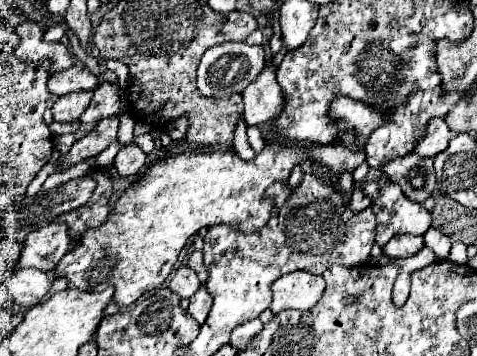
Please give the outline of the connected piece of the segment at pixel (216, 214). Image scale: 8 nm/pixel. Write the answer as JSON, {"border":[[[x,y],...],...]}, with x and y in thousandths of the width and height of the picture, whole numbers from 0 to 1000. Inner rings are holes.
{"border":[[[558,402],[558,419],[541,430],[532,452],[512,452],[491,424],[369,435],[310,469],[306,486],[256,542],[226,615],[210,638],[184,643],[180,660],[147,694],[113,750],[109,778],[138,778],[147,806],[189,823],[239,806],[235,846],[247,862],[273,862],[302,823],[335,806],[352,784],[394,666],[419,643],[461,626],[499,638],[507,654],[549,643],[574,581],[570,559],[549,559],[553,537],[579,508],[600,508],[612,469],[637,441],[654,441],[704,486],[742,480],[763,458],[755,424],[734,424],[713,402],[667,407],[650,424]]]}

